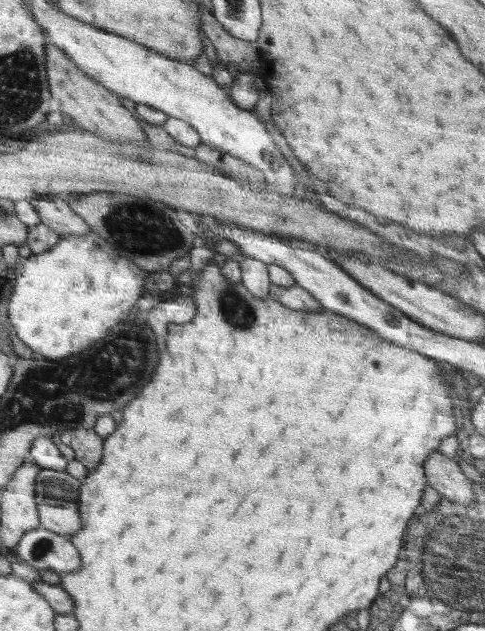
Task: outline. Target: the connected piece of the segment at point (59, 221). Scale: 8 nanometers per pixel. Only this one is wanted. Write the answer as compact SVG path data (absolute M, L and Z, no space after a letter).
M67 192L60 194L53 194L41 197L32 201L33 205L39 209L42 214L42 221L50 225L57 233L61 234L61 239L71 234L89 234L93 231L91 224L87 223L70 205L70 194Z

